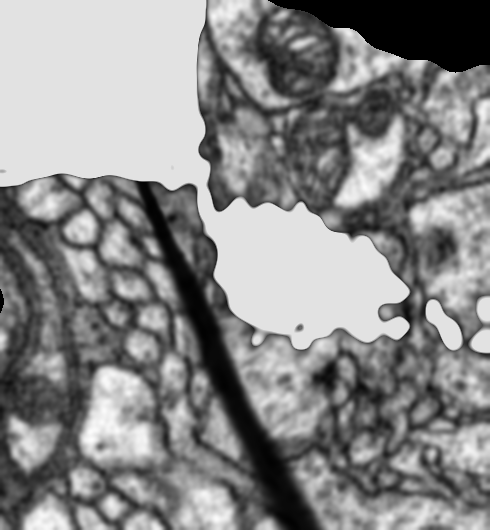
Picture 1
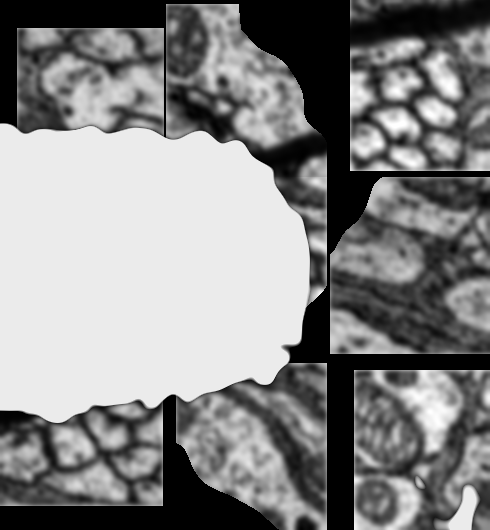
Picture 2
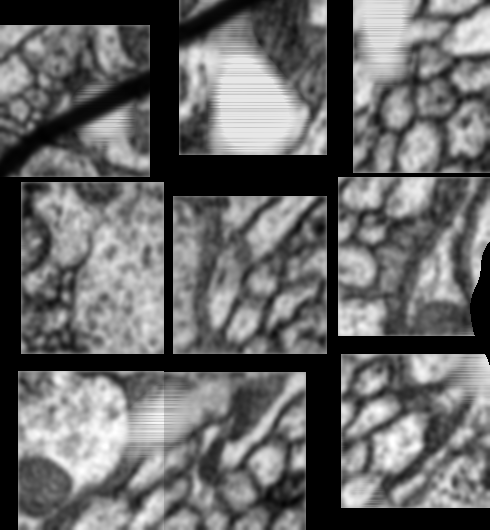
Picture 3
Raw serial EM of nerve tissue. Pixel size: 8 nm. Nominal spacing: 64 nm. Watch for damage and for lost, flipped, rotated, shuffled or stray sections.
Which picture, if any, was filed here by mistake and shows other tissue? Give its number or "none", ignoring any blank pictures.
none

